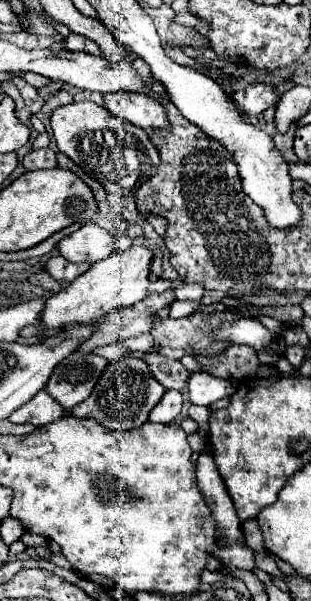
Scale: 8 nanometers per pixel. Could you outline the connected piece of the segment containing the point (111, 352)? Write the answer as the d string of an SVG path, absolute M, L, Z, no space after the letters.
M110 343L110 345L96 347L96 349L92 349L92 351L94 351L96 355L102 355L102 357L106 357L108 361L116 361L116 359L124 357L124 353L126 353L126 347L118 345L118 343Z

